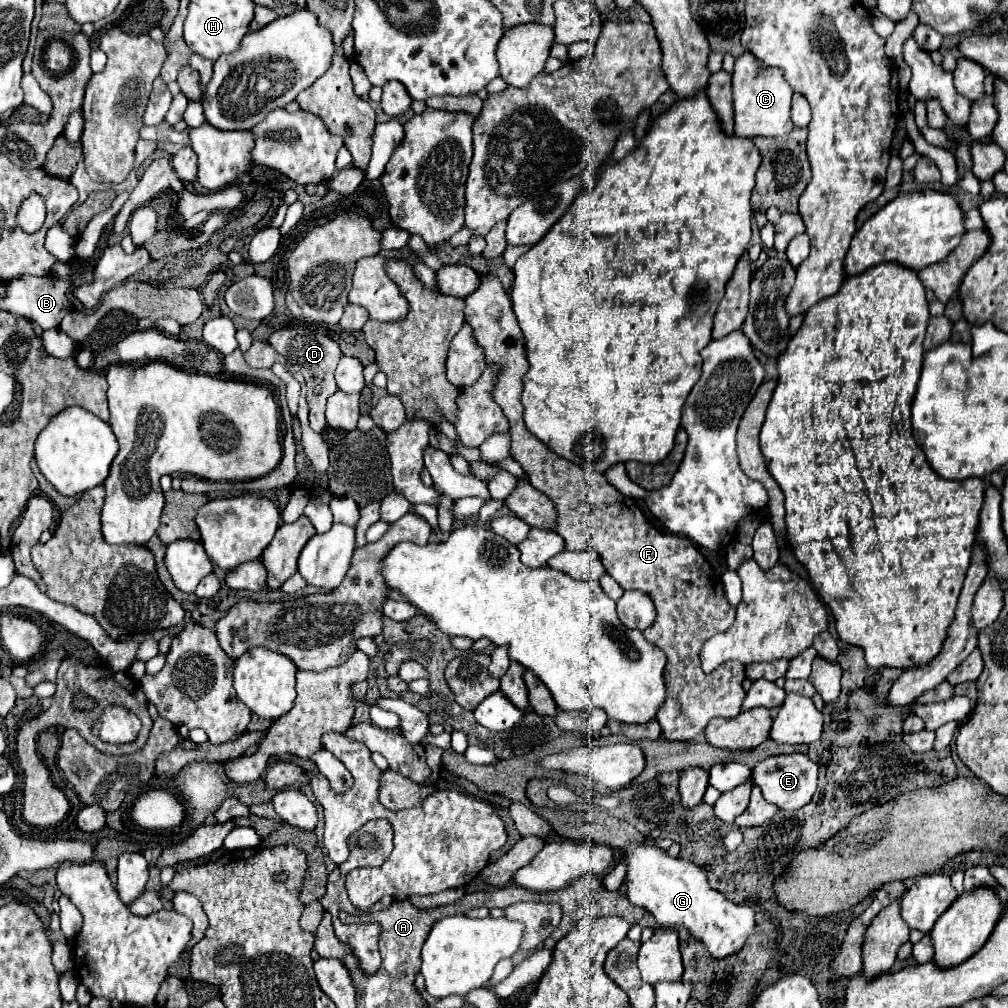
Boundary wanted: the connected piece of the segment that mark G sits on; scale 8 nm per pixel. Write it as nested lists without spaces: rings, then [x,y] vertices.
[[[648,842],[640,846],[630,844],[620,854],[620,860],[628,866],[626,896],[630,902],[644,906],[656,918],[658,928],[686,928],[712,960],[724,960],[726,956],[738,954],[750,934],[754,934],[754,910],[746,904],[734,904],[726,900],[724,894],[712,890],[706,882],[706,874],[696,864],[672,858],[662,848],[654,848]]]

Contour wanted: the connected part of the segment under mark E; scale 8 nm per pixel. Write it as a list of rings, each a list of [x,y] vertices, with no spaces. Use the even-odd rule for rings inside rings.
[[[782,754],[772,756],[760,762],[752,770],[752,780],[756,786],[760,786],[764,798],[770,804],[776,804],[782,810],[798,810],[804,804],[810,802],[812,794],[816,792],[816,780],[818,780],[818,766],[806,756],[806,754]]]

